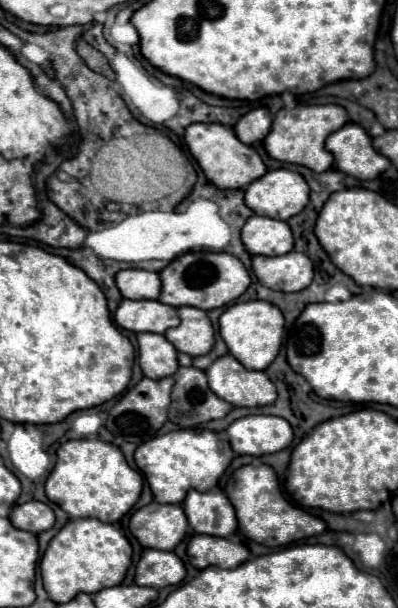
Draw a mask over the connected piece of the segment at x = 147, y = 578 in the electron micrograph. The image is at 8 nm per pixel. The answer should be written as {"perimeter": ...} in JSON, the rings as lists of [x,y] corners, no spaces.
{"perimeter":[[[145,549],[137,567],[135,567],[135,583],[145,587],[169,587],[181,583],[185,577],[183,561],[173,551]]]}

